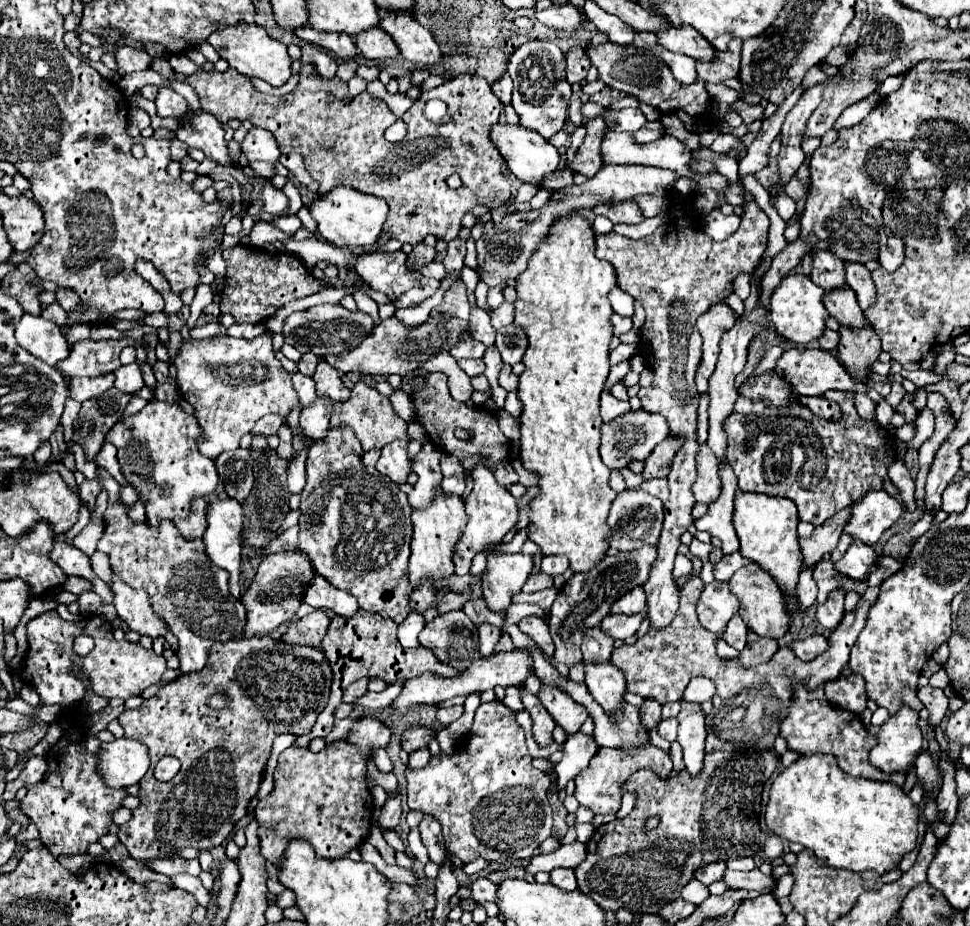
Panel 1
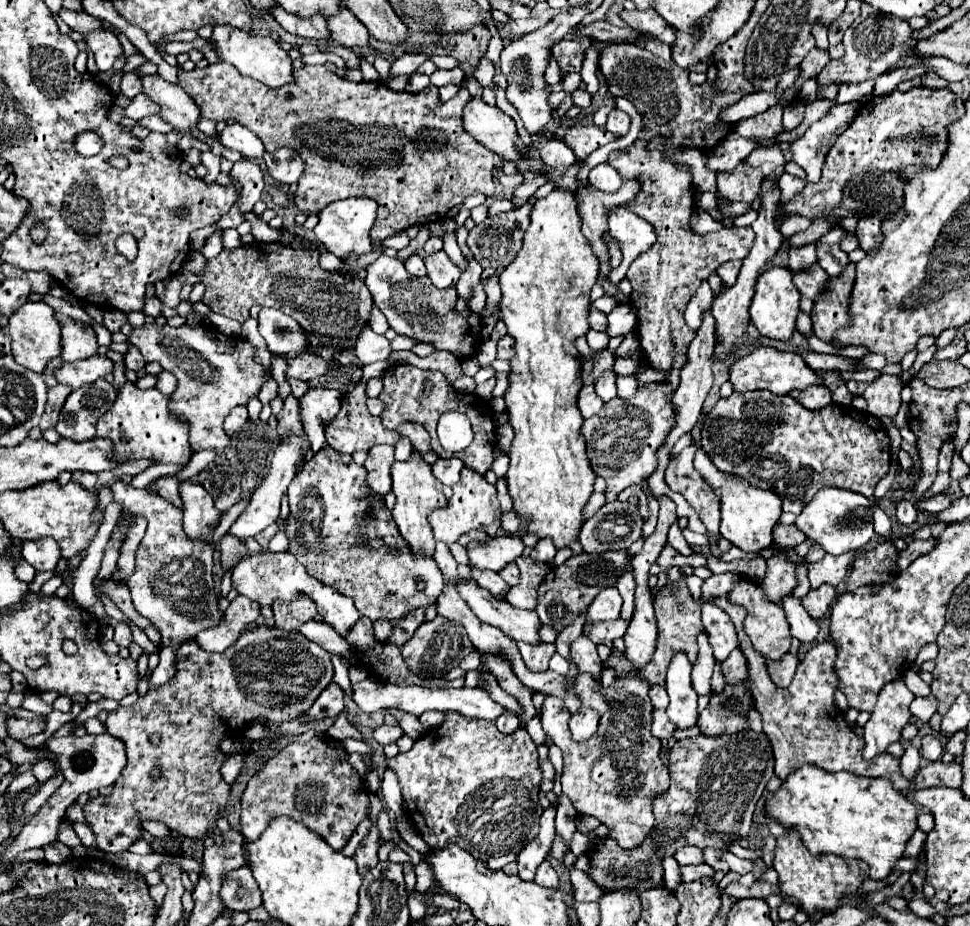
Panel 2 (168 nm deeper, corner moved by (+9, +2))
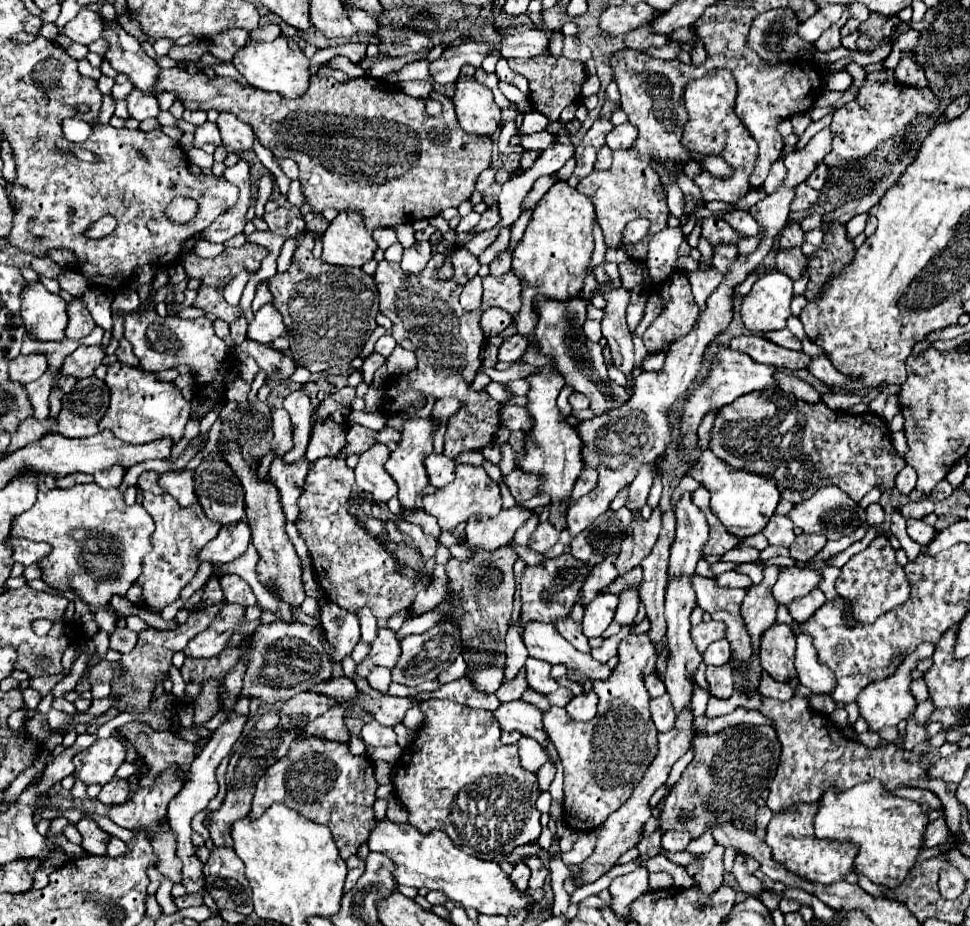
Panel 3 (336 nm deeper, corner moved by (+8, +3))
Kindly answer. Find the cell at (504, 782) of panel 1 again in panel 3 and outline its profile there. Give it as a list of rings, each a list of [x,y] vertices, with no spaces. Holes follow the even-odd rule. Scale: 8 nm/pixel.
[[[426,700],[426,702],[420,704],[420,710],[424,712],[426,720],[424,720],[422,728],[418,730],[416,740],[412,742],[412,750],[408,746],[402,752],[400,760],[396,762],[396,766],[394,766],[394,778],[392,778],[394,794],[402,802],[402,806],[408,810],[408,822],[414,828],[418,828],[422,834],[428,834],[432,830],[444,830],[450,836],[450,840],[454,842],[454,846],[458,846],[462,852],[466,852],[470,856],[476,856],[480,860],[498,860],[500,862],[502,856],[508,854],[508,852],[512,852],[516,846],[528,844],[528,842],[536,842],[538,836],[540,836],[540,812],[536,808],[536,800],[540,796],[538,778],[536,778],[534,772],[522,768],[520,754],[518,754],[518,744],[512,744],[512,746],[502,744],[502,740],[500,740],[500,726],[498,726],[498,722],[494,722],[494,718],[490,718],[490,712],[486,712],[486,710],[474,710],[474,708],[462,706],[462,704],[452,702],[452,700]]]

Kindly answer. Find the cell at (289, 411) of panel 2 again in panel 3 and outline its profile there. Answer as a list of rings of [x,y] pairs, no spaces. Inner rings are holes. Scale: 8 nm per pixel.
[[[272,452],[272,454],[274,454],[274,462],[270,466],[270,482],[280,492],[280,504],[282,504],[286,518],[296,522],[296,518],[298,518],[296,500],[302,494],[302,484],[310,470],[310,462],[308,462],[308,458],[302,458],[292,464],[286,464],[282,456],[278,456],[276,452]]]

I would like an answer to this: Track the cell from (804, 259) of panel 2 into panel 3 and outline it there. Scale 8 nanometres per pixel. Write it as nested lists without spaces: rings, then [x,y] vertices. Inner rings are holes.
[[[792,222],[790,226],[784,228],[780,236],[780,248],[790,250],[790,248],[800,248],[804,244],[804,230],[800,230],[798,222]]]

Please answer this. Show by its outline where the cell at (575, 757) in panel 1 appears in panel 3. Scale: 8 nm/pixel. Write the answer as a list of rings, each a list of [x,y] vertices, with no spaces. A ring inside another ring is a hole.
[[[584,692],[580,696],[574,696],[570,704],[566,706],[570,718],[580,720],[580,722],[590,722],[596,716],[596,694],[594,692]]]

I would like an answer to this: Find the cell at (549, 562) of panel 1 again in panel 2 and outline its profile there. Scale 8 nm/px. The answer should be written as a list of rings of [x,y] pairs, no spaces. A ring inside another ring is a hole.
[[[541,539],[541,541],[537,541],[537,545],[535,545],[533,551],[531,551],[531,559],[535,559],[535,561],[543,561],[543,563],[545,563],[545,561],[553,559],[555,553],[557,553],[557,549],[553,547],[551,539]]]

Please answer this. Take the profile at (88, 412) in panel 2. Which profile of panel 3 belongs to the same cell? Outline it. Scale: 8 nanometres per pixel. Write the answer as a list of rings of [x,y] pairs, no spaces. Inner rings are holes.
[[[96,376],[78,380],[70,394],[62,398],[62,412],[56,422],[58,434],[66,438],[86,438],[98,432],[98,422],[110,404],[108,386]]]

